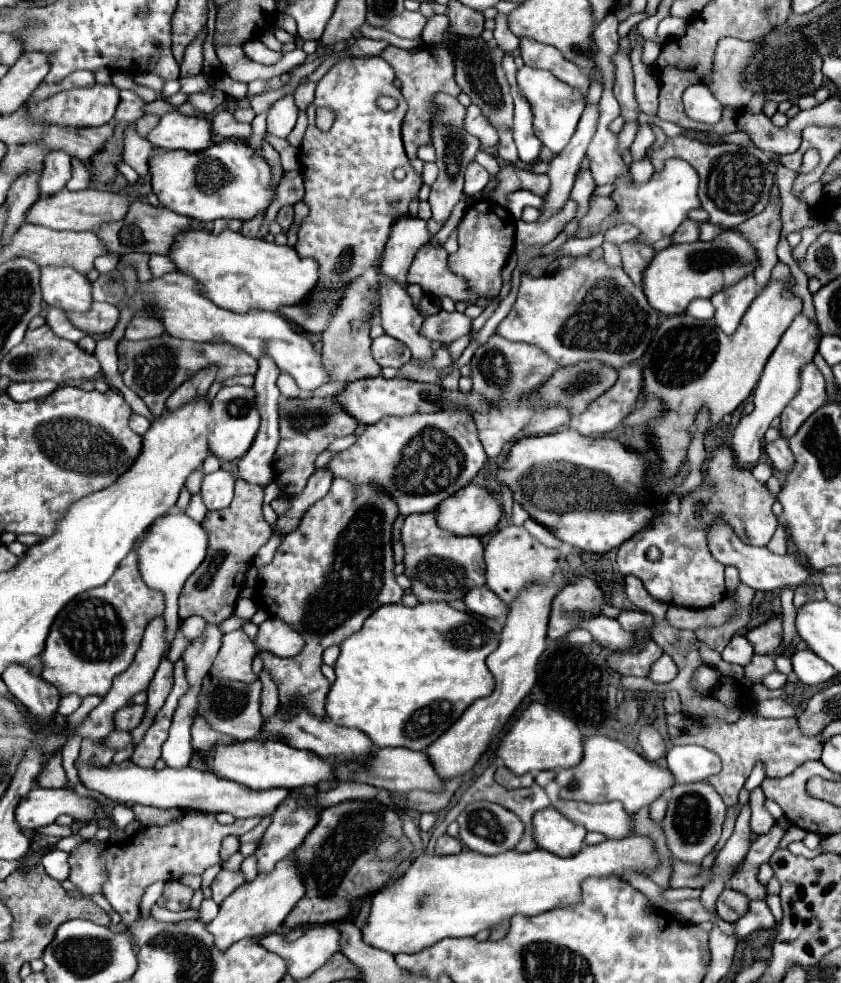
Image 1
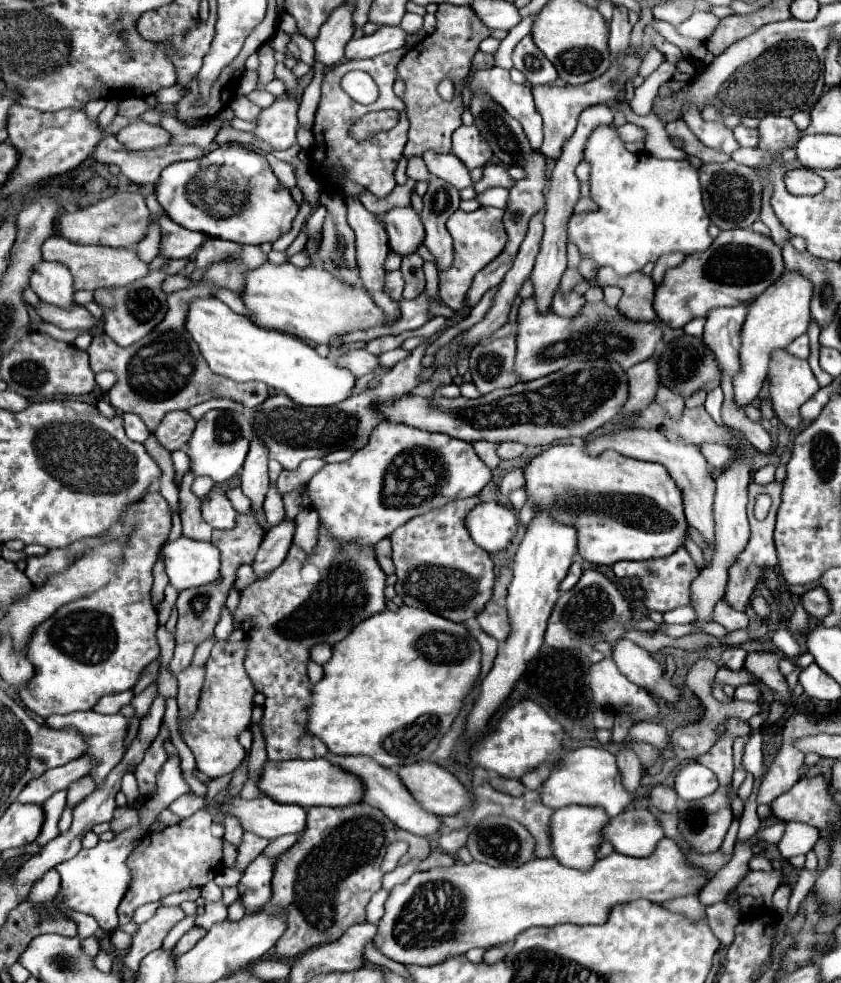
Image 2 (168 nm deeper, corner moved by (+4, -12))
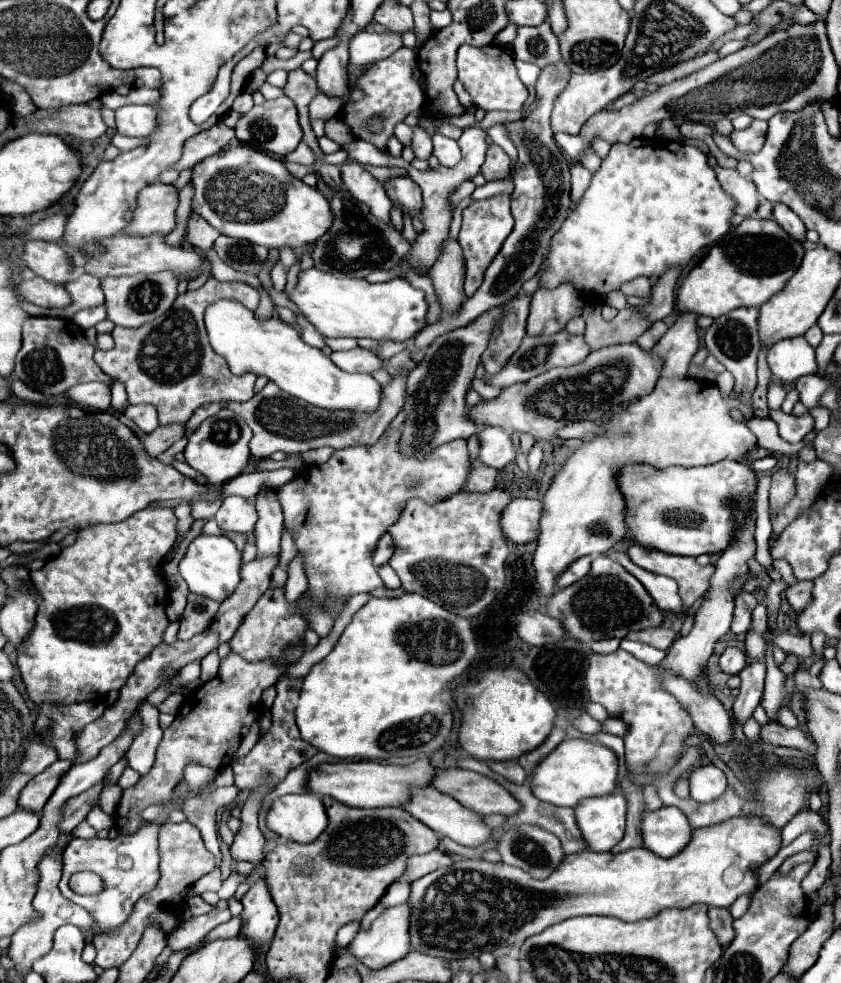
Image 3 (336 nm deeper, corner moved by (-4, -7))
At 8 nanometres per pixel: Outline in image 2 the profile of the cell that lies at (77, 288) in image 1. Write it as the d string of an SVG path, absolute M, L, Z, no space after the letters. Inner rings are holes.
M42 261L36 265L30 277L30 287L32 291L40 297L40 301L62 307L62 309L72 309L74 303L74 281L68 269L60 263L48 263Z

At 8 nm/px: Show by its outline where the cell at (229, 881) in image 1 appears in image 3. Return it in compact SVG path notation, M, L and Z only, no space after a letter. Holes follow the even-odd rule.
M214 908L212 912L204 914L204 916L194 916L182 924L178 924L178 928L174 932L170 932L168 936L168 946L172 948L172 952L180 952L186 950L194 944L198 944L212 928L216 928L222 922L228 922L230 910L218 910Z

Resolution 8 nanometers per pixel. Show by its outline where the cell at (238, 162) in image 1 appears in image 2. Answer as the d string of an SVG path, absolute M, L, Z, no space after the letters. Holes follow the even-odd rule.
M220 145L200 159L168 165L154 191L158 203L174 223L242 245L274 243L292 227L298 213L290 189L276 179L264 155L242 145Z

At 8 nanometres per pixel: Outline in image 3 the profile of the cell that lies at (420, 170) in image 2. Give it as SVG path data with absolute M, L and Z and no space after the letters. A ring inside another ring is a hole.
M414 128L414 136L412 136L412 150L416 154L416 158L428 160L432 154L432 140L430 134L424 128Z

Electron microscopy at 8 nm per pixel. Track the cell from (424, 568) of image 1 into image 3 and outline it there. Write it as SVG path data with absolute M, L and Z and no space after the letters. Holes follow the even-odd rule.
M494 488L486 494L454 494L452 498L438 504L426 504L418 498L412 498L402 510L400 518L388 528L394 540L394 554L388 564L402 580L402 588L406 592L416 592L464 618L476 616L486 606L490 606L496 594L502 590L506 578L504 562L508 558L508 540L500 528L500 514L504 504L510 504L510 500L512 496L500 488Z

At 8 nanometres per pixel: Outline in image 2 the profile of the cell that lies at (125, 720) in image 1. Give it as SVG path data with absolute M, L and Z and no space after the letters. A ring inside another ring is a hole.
M78 711L78 713L70 713L70 715L52 715L52 717L46 719L46 725L48 727L58 727L58 729L72 725L72 727L80 729L80 733L84 733L84 737L88 737L88 743L90 743L88 755L96 757L96 761L100 761L100 765L96 765L96 769L92 769L92 773L90 773L96 779L96 783L100 783L110 773L110 769L124 757L130 721L120 713L100 715L96 711Z

